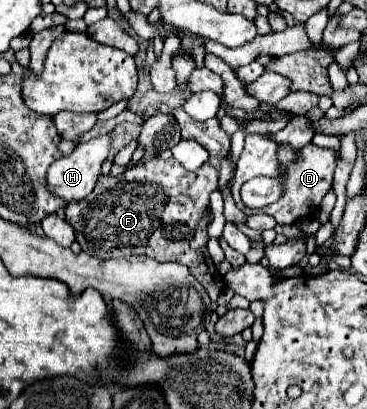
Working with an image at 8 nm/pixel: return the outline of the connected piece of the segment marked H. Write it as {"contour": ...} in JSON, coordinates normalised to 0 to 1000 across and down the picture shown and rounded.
{"contour":[[[297,330],[204,359],[193,379],[155,389],[128,418],[128,462],[177,496],[232,487],[275,428],[275,399],[297,374]]]}

